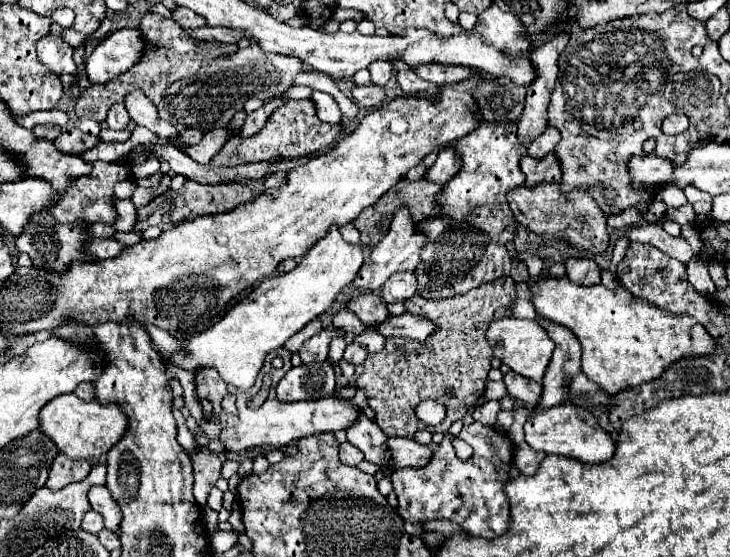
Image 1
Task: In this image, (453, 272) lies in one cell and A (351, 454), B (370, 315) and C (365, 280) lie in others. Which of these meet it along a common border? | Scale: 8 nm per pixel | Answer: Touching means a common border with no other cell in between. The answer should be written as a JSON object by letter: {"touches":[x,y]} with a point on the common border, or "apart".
{"A":"apart","B":"apart","C":{"touches":[424,246]}}

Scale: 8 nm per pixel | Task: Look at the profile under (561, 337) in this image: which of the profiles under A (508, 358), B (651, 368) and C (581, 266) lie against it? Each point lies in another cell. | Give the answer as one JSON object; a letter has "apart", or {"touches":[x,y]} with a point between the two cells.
{"A":{"touches":[553,347]},"B":{"touches":[571,332]},"C":"apart"}

